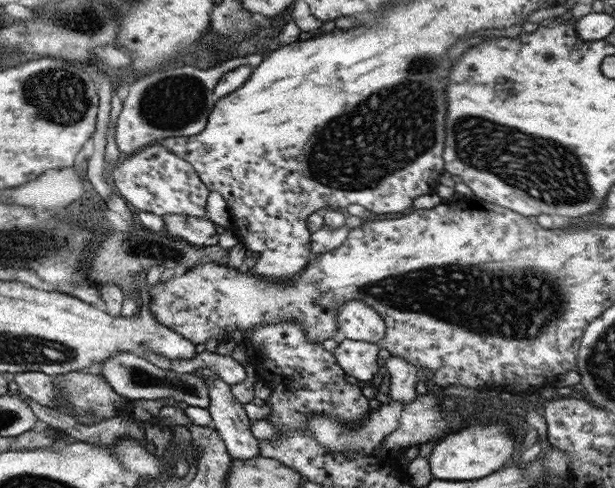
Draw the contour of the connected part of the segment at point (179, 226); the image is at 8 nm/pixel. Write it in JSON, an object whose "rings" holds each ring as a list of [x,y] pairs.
{"rings":[[[166,214],[164,230],[168,235],[190,243],[194,247],[209,247],[218,244],[216,224],[208,218]]]}

